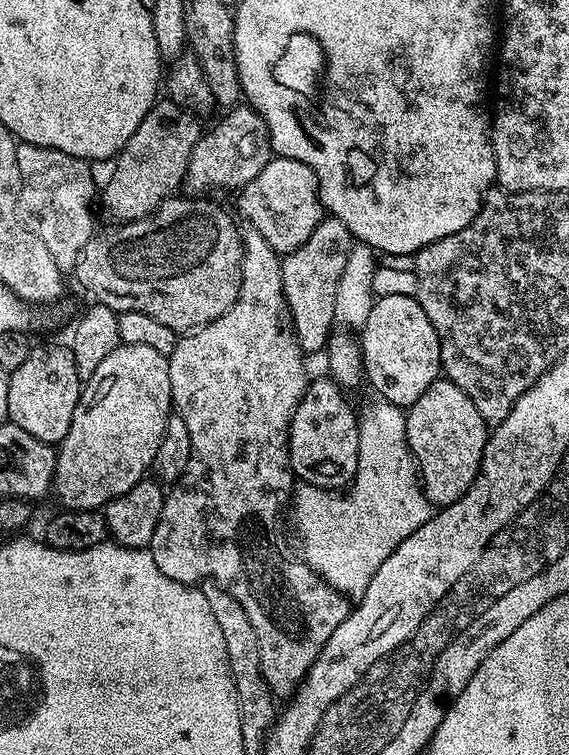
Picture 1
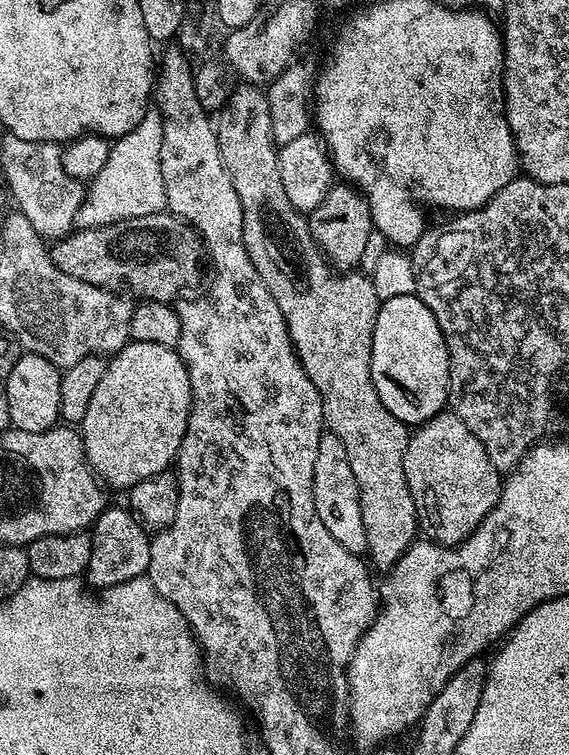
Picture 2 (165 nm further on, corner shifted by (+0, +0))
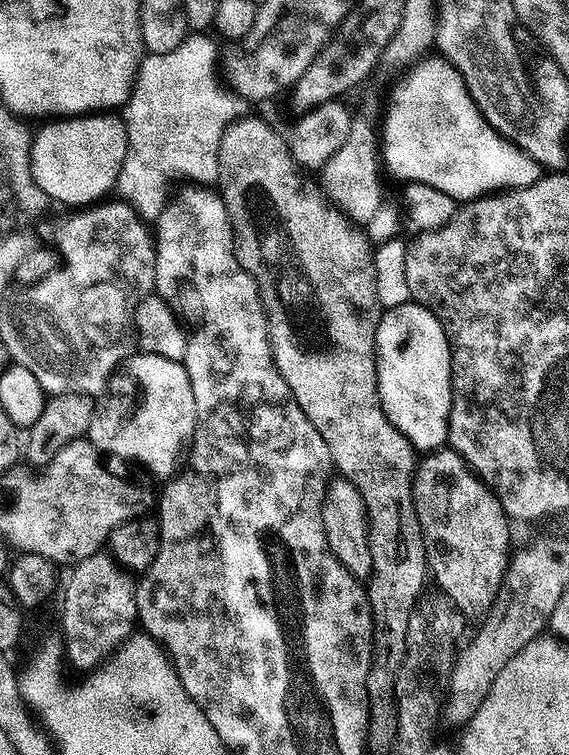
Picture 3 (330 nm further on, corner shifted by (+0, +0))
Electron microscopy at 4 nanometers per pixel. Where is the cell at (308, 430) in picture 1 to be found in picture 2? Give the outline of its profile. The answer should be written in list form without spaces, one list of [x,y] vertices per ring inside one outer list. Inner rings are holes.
[[[325,431],[318,442],[318,454],[314,454],[314,510],[318,510],[318,518],[322,518],[322,526],[330,530],[334,542],[346,546],[346,550],[357,554],[368,551],[366,530],[362,526],[362,502],[358,482],[354,482],[354,470],[350,470],[350,458],[346,458],[346,446],[342,446],[342,438],[338,438],[333,432]]]

